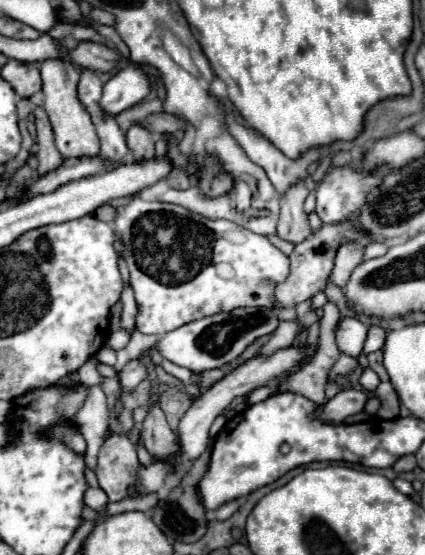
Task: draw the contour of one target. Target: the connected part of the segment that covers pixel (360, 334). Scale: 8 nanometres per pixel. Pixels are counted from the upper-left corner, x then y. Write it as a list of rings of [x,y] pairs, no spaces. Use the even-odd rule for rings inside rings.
[[[342,318],[336,328],[336,344],[346,356],[360,356],[368,336],[368,326],[358,318]]]

